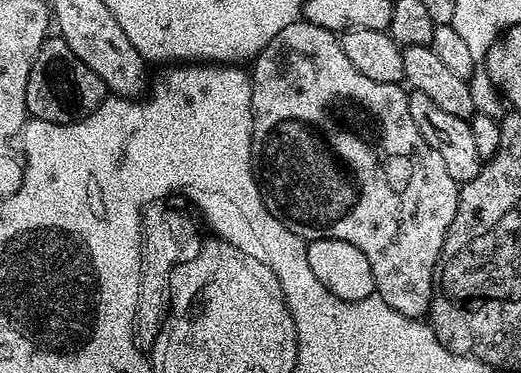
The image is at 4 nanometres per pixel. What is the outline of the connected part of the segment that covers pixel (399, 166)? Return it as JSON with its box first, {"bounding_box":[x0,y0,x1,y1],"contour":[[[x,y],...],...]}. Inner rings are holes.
{"bounding_box":[250,19,460,320],"contour":[[[305,19],[292,21],[273,42],[265,46],[253,61],[250,69],[251,109],[253,110],[253,134],[251,135],[251,166],[255,170],[255,181],[263,199],[263,205],[287,227],[289,232],[304,242],[321,238],[337,238],[337,242],[349,242],[349,246],[357,246],[361,254],[373,269],[375,292],[380,298],[393,306],[397,314],[405,314],[414,320],[426,317],[431,310],[431,291],[435,267],[441,254],[441,246],[445,242],[445,234],[449,234],[449,226],[453,226],[453,214],[457,214],[460,185],[449,175],[445,162],[425,138],[421,138],[421,130],[417,130],[413,117],[409,115],[408,93],[403,84],[389,82],[373,82],[373,78],[365,78],[361,70],[356,70],[345,58],[345,50],[341,46],[336,33],[325,30],[321,26],[313,26]]]}

